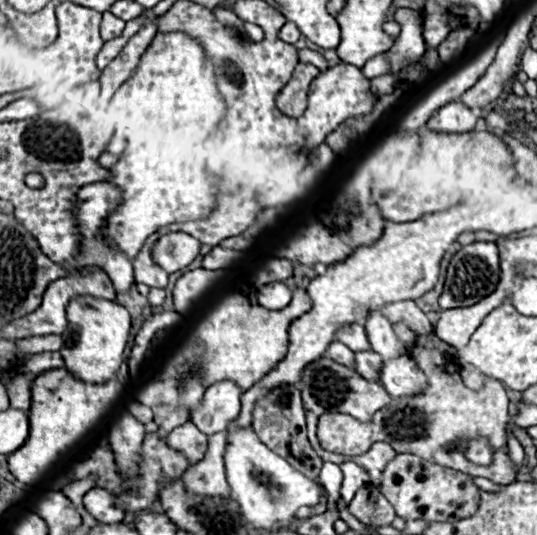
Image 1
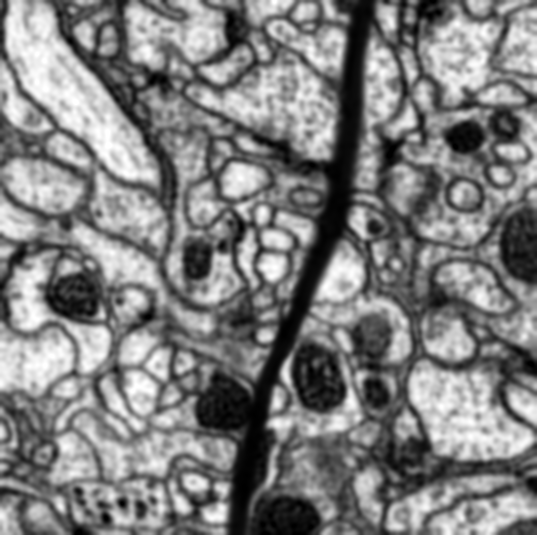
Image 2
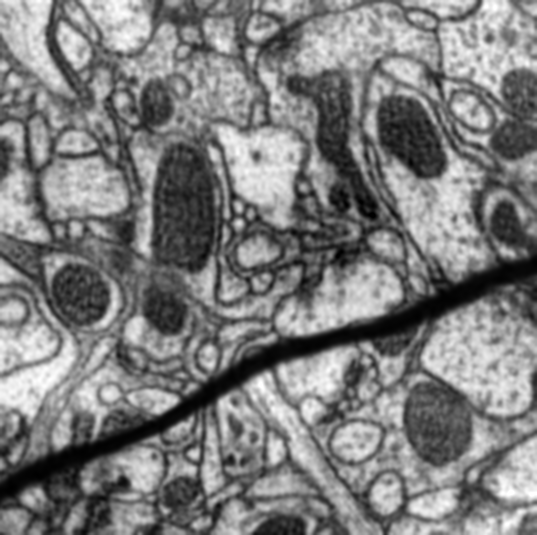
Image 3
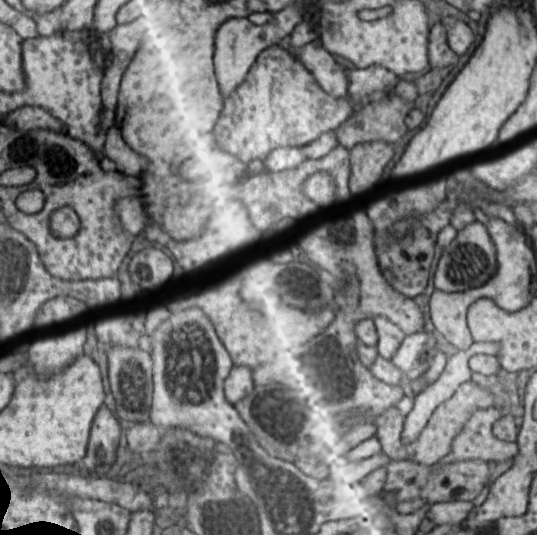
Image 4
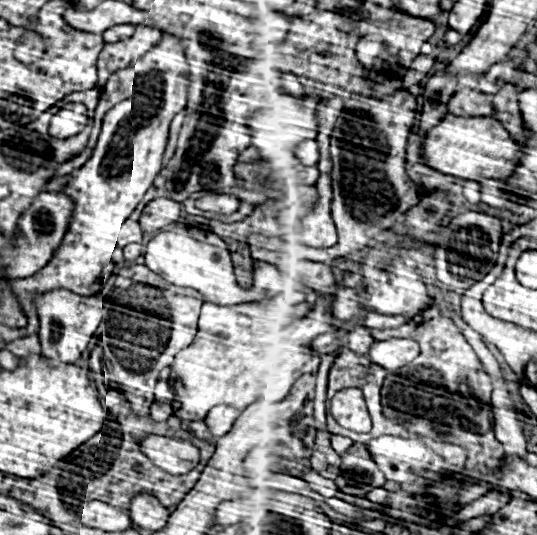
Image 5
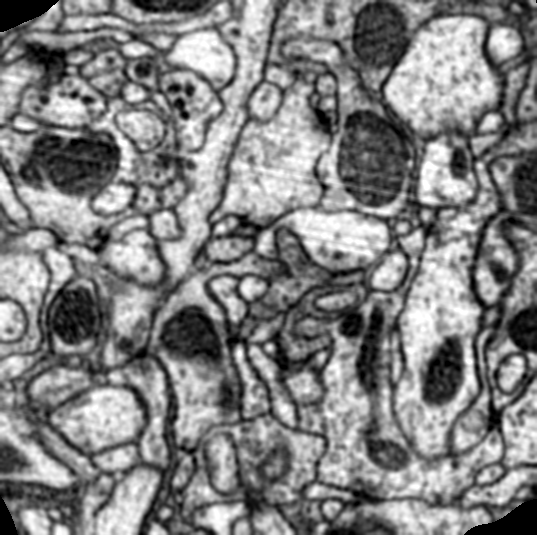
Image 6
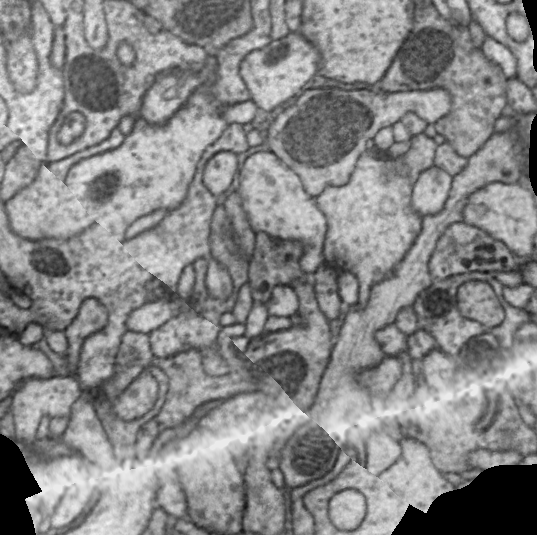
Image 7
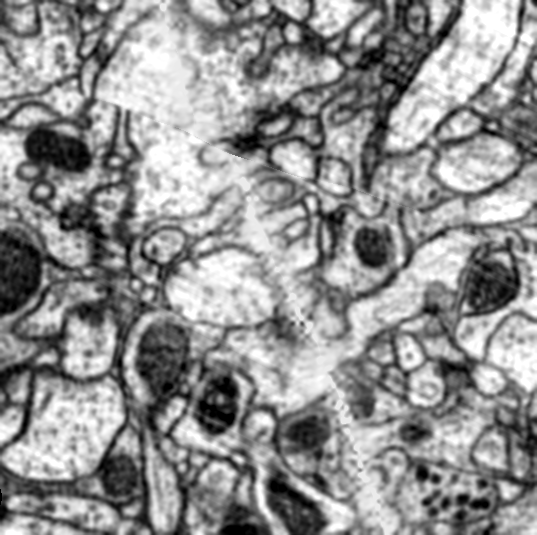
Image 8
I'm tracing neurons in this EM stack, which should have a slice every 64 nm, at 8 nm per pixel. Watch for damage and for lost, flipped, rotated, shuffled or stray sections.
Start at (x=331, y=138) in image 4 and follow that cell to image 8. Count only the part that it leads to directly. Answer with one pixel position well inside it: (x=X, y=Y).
(x=270, y=128)

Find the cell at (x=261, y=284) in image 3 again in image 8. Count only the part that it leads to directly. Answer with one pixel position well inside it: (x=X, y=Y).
(x=303, y=254)

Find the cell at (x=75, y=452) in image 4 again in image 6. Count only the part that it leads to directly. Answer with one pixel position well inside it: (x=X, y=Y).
(x=444, y=81)

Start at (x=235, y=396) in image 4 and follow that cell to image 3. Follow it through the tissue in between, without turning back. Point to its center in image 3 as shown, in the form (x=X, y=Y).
(x=312, y=412)

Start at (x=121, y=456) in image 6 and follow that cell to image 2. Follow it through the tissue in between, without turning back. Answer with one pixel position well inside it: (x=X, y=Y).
(x=61, y=148)

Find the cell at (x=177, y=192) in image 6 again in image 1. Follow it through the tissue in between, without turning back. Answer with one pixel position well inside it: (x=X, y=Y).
(x=340, y=354)

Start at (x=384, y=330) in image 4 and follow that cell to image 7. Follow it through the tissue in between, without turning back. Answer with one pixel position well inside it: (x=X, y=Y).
(x=381, y=380)

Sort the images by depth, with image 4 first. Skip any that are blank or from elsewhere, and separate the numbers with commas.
4, 2, 8, 1, 7, 6, 5, 3

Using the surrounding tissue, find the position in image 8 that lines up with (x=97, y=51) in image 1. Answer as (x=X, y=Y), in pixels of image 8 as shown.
(x=79, y=43)

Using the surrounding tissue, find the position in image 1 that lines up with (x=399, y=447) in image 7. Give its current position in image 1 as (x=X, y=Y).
(x=462, y=342)

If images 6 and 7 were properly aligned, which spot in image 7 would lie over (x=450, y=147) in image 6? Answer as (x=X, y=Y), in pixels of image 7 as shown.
(x=292, y=57)

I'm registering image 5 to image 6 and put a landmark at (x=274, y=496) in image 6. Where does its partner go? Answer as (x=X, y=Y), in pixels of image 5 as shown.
(x=337, y=22)

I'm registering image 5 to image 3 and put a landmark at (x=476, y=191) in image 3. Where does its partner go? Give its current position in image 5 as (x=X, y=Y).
(x=64, y=199)

